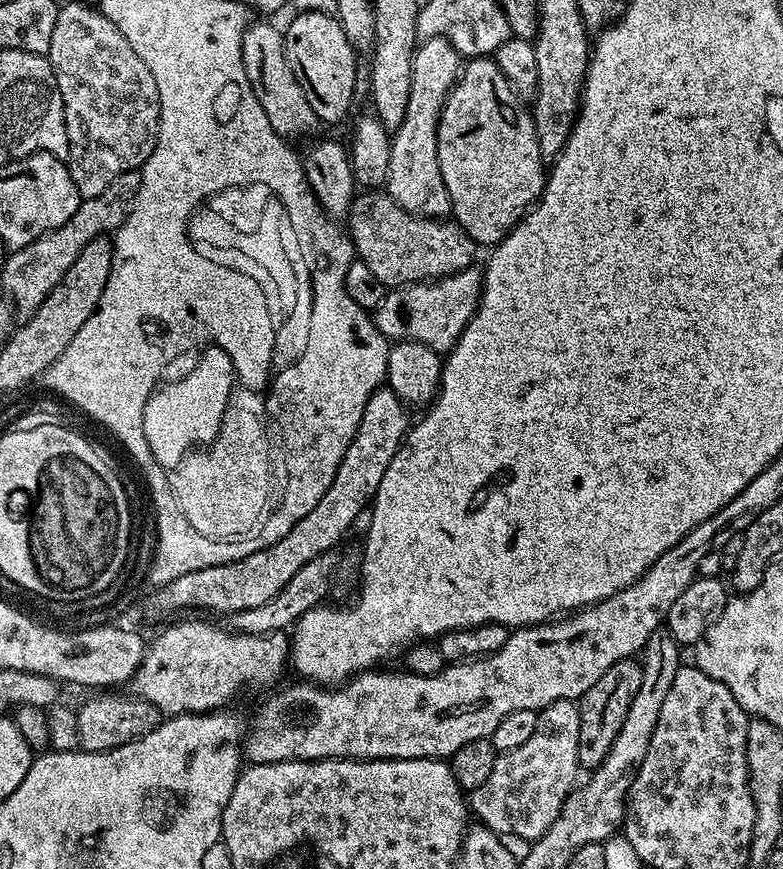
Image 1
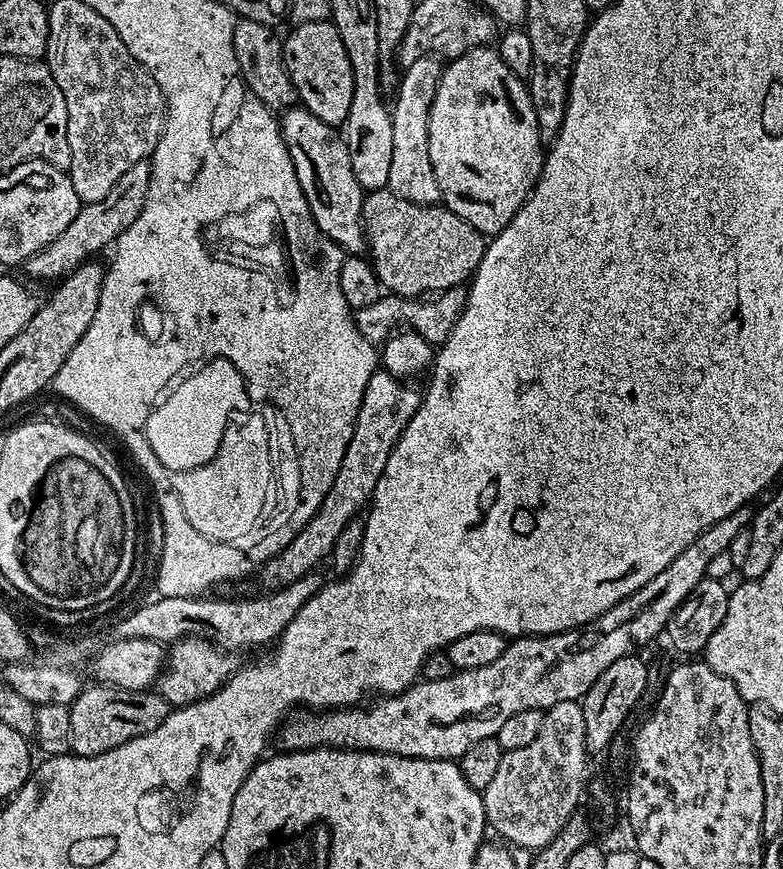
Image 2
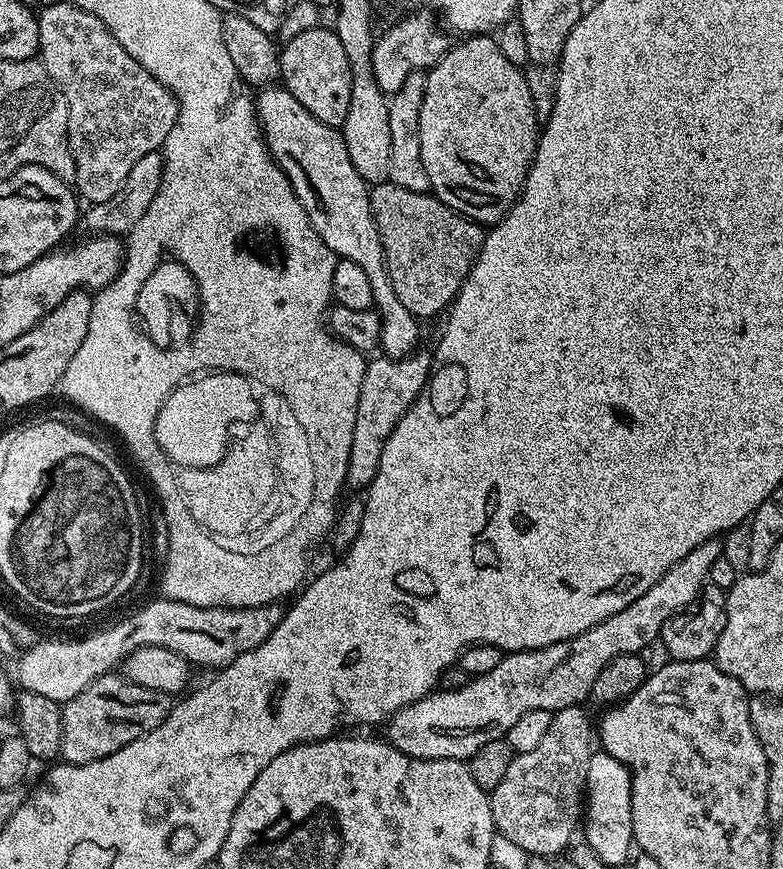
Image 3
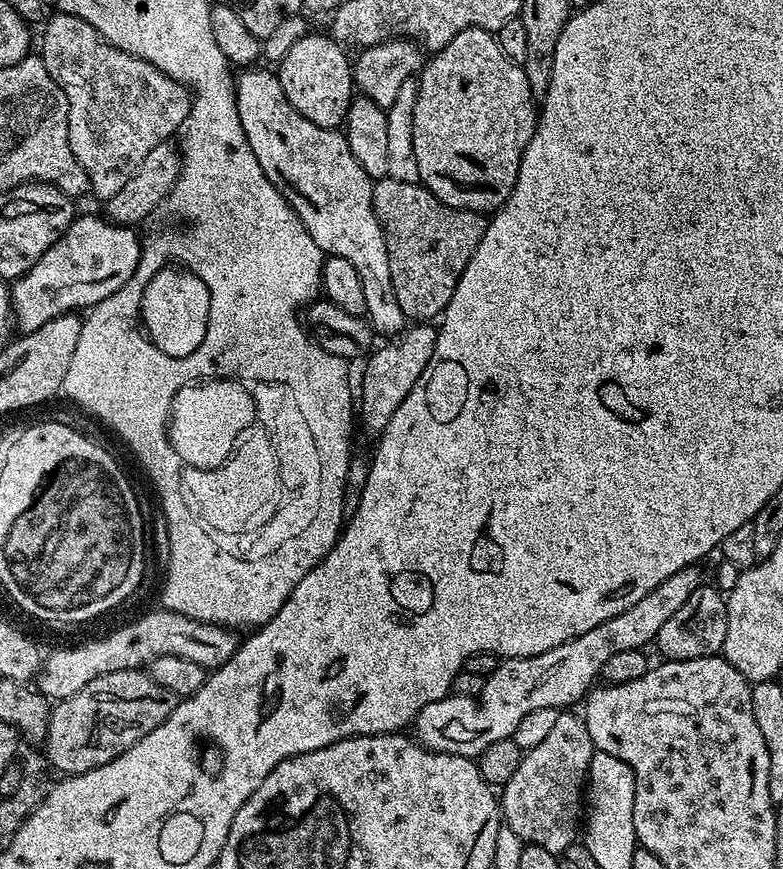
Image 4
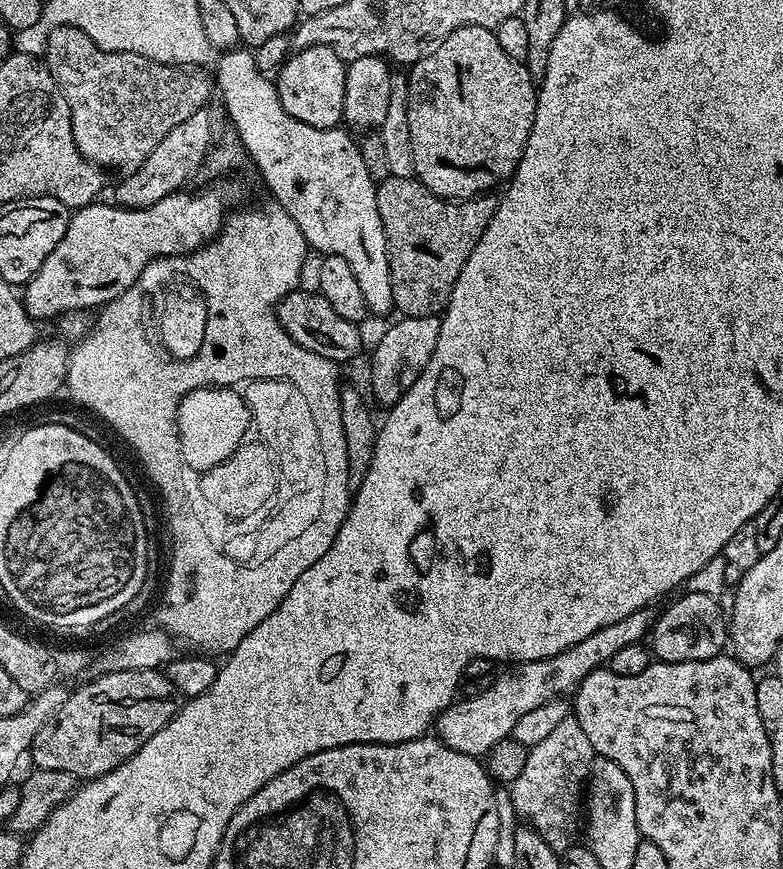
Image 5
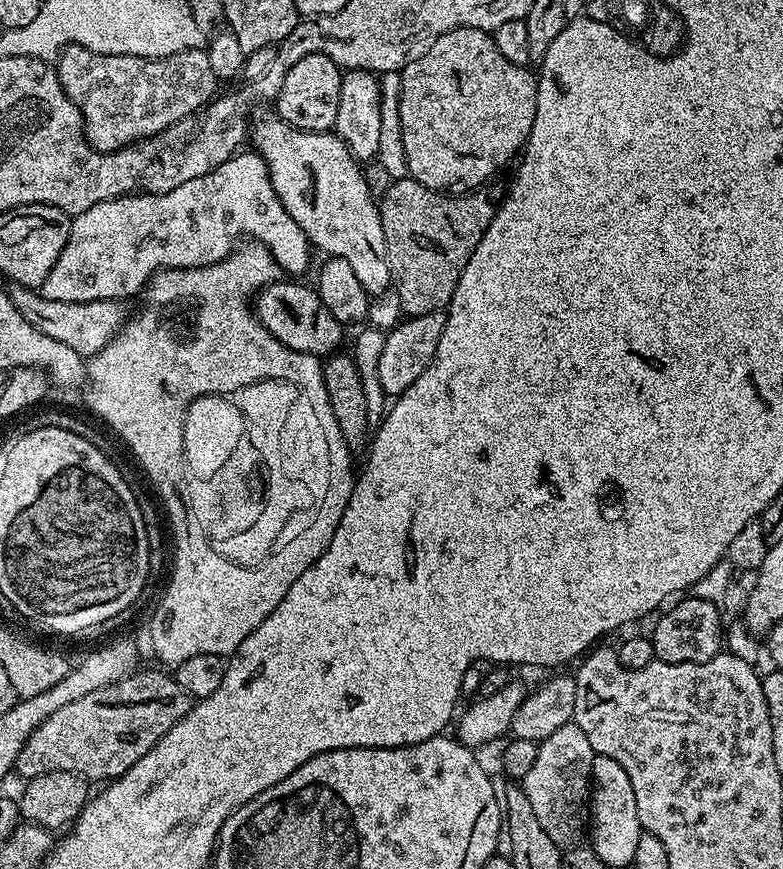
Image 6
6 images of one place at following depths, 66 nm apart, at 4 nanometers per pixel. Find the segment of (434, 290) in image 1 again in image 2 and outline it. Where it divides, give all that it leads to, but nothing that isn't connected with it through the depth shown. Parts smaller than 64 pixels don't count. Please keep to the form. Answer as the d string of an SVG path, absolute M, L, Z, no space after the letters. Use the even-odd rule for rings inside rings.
M463 287L451 288L431 298L405 298L384 294L378 302L374 302L374 306L362 306L355 309L354 315L362 338L366 338L371 344L383 345L394 329L403 325L405 329L422 334L422 338L426 338L428 344L439 346L446 342L450 330L456 328L458 318L464 312L466 301L468 301L468 294Z

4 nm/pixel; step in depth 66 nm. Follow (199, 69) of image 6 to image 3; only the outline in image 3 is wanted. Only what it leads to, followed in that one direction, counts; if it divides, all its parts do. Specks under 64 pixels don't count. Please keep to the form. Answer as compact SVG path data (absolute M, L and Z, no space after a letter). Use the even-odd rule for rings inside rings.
M64 2L64 4L48 4L44 9L39 9L36 21L38 22L38 38L40 39L38 59L44 65L46 74L50 74L52 81L60 87L68 103L68 145L72 151L74 166L76 167L75 191L83 199L85 196L85 201L88 204L106 202L110 198L114 198L114 194L118 194L122 182L126 182L130 170L134 170L134 165L144 155L150 154L151 152L160 152L163 149L164 143L166 142L166 134L170 134L170 130L174 130L174 122L180 113L176 96L169 88L162 86L162 82L158 82L158 78L154 78L154 74L150 74L141 64L134 62L134 58L130 58L130 54L126 54L126 50L118 42L118 38L114 38L114 34L110 34L108 27L98 18L94 18L94 14L90 14L86 10L74 6L70 2Z

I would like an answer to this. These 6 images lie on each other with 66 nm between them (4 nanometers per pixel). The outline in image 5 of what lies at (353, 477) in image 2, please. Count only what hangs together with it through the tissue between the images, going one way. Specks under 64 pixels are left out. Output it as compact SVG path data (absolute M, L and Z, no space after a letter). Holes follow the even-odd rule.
M406 316L397 321L381 334L372 352L371 399L383 406L397 404L402 394L418 382L422 370L426 370L426 362L432 360L434 346L438 346L440 337L440 316Z

